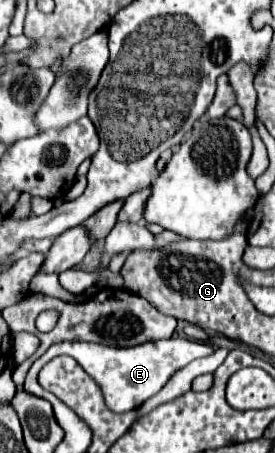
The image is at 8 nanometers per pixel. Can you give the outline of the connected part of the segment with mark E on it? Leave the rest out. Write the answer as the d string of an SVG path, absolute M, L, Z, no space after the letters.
M169 338L169 340L159 340L159 342L141 344L141 346L133 346L133 348L113 348L113 346L91 344L91 342L59 342L59 344L53 344L29 368L27 378L25 378L27 392L47 400L45 388L41 388L41 384L37 382L37 374L57 354L69 354L71 358L75 358L83 366L83 370L95 382L99 382L103 396L105 396L105 402L113 412L127 412L127 410L139 408L145 400L149 400L153 394L157 394L179 368L187 366L191 360L213 354L213 346L203 344L203 342L193 342L187 338Z

